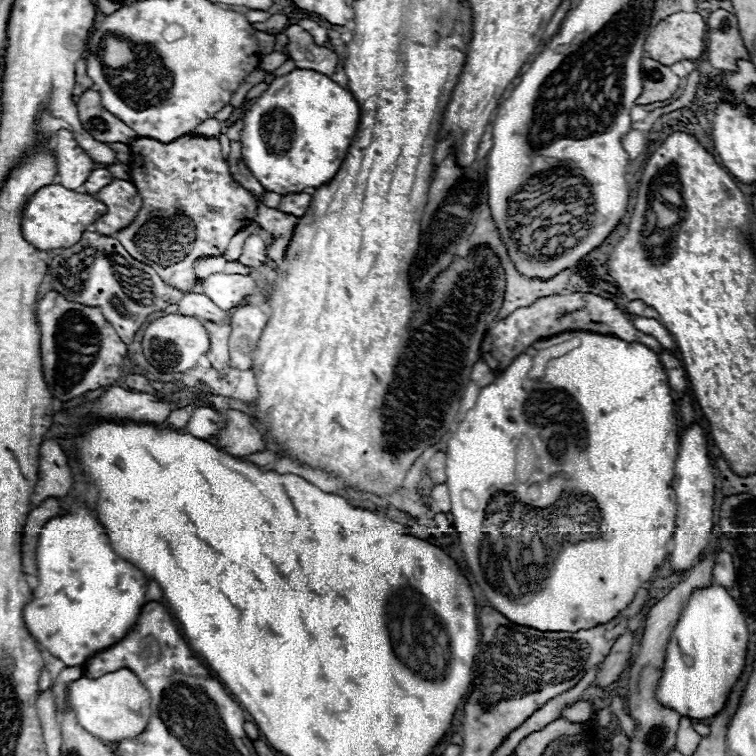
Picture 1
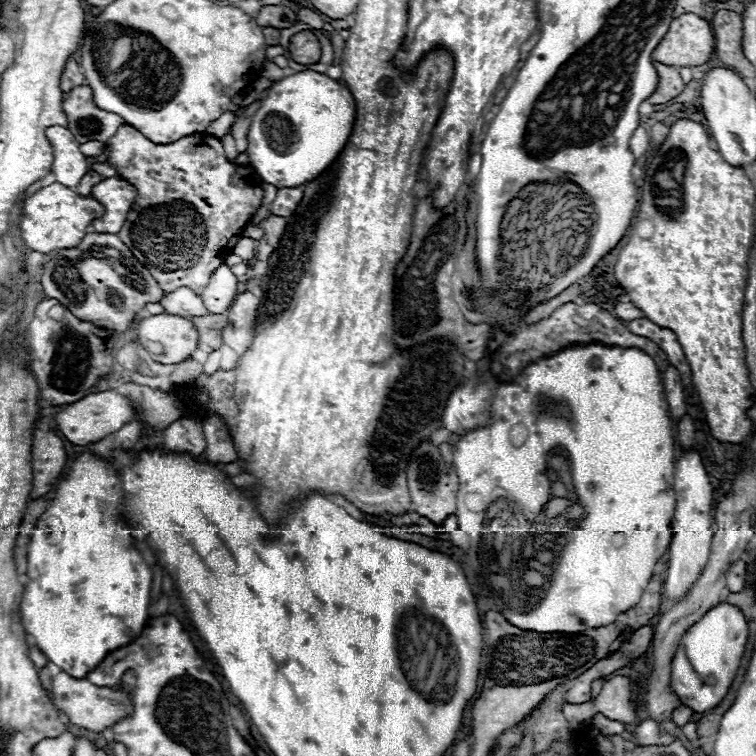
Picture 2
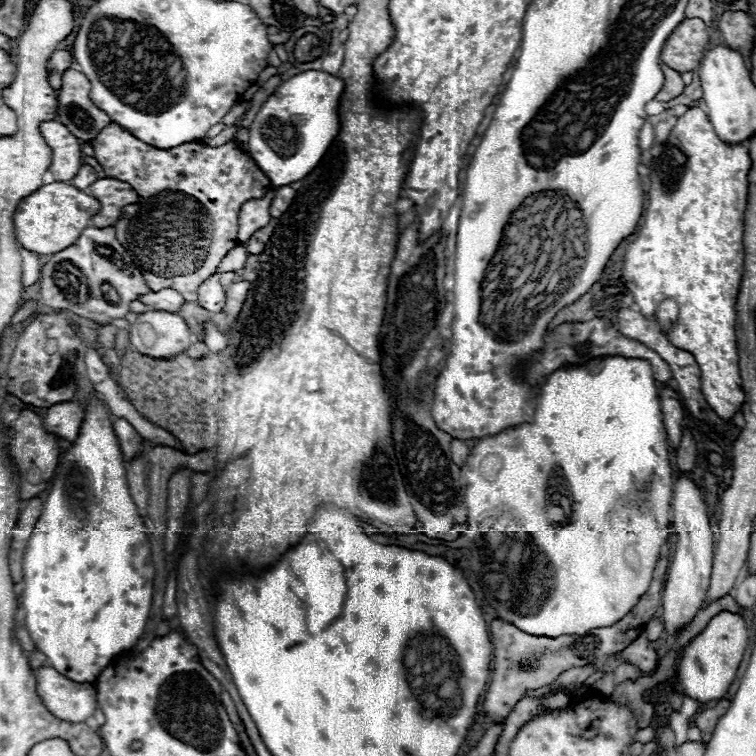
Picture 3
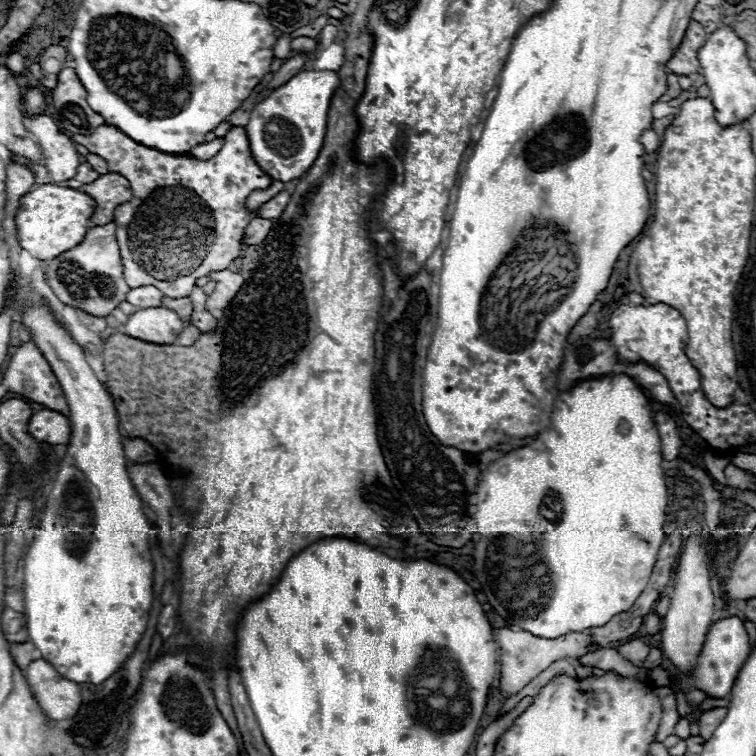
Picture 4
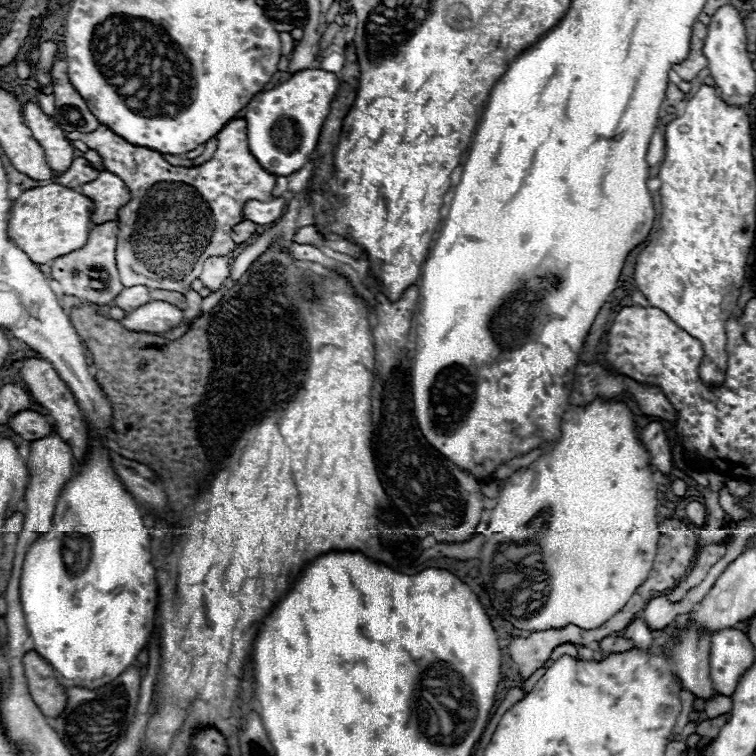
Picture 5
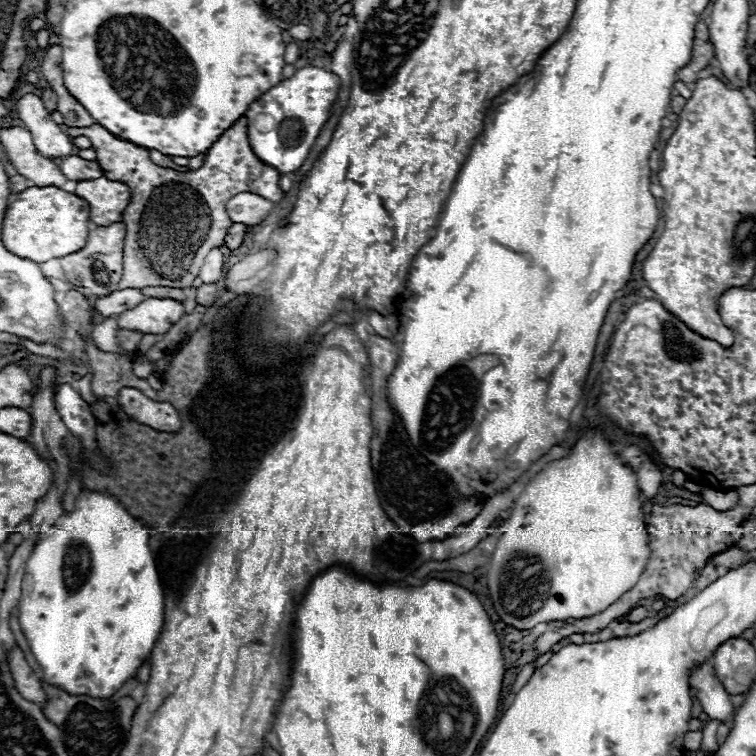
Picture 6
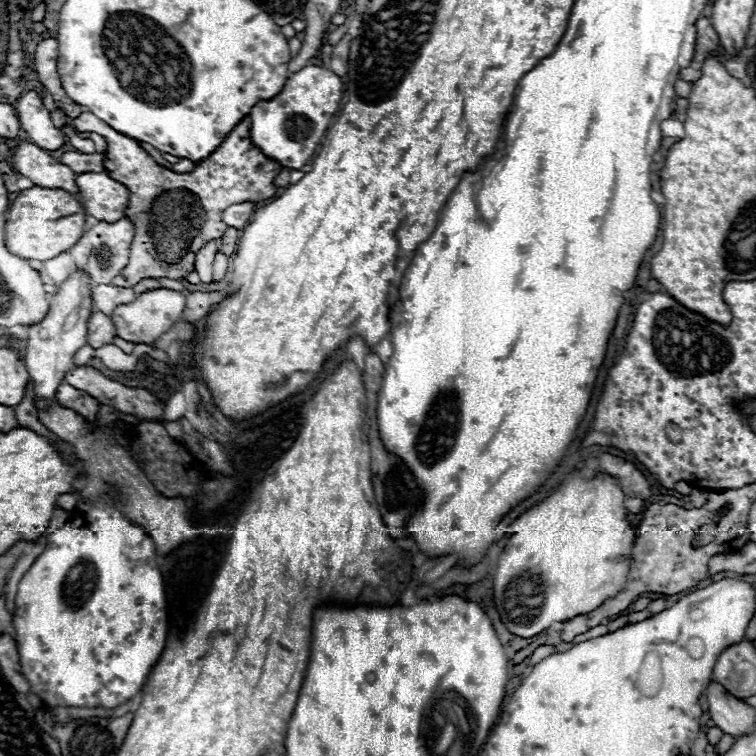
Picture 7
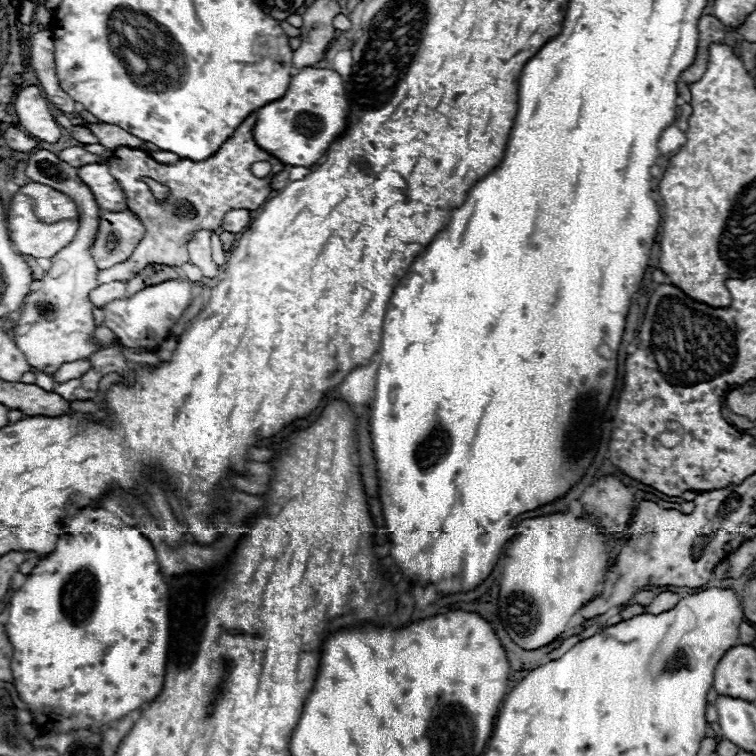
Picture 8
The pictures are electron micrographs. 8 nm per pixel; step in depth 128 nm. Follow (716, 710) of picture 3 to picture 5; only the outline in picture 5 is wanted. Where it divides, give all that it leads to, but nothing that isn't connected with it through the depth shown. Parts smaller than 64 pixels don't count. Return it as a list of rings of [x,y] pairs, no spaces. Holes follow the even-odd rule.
[[[716,716],[716,718],[708,718],[708,720],[702,720],[698,726],[696,726],[696,734],[698,736],[706,736],[710,740],[714,740],[718,736],[718,732],[722,730],[722,726],[726,724],[726,716]]]

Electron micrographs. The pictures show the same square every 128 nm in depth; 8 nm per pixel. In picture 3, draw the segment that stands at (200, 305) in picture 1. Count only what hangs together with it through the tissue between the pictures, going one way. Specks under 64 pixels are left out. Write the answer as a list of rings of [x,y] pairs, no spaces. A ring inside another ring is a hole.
[[[164,288],[160,292],[150,292],[146,296],[140,296],[138,300],[152,308],[166,308],[166,312],[180,312],[182,304],[186,302],[184,296],[180,292],[174,292],[172,288]]]

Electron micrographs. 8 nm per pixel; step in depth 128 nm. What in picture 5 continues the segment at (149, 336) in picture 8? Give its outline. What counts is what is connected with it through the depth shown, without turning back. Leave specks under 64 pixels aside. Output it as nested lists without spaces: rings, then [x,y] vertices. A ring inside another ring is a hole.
[[[154,300],[150,304],[144,304],[136,308],[132,314],[126,314],[120,324],[124,328],[130,328],[132,332],[148,332],[148,334],[162,334],[178,324],[182,324],[184,316],[182,310],[168,302]]]

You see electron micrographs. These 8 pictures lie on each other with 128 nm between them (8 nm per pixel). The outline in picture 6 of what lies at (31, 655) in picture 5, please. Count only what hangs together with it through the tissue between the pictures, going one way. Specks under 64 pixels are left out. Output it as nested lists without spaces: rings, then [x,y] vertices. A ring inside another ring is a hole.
[[[20,648],[12,650],[10,668],[12,668],[12,676],[14,676],[16,688],[22,694],[22,698],[26,698],[30,702],[36,702],[40,706],[48,702],[48,694],[40,686],[40,680],[36,676],[32,676],[32,668],[26,662],[26,656],[24,656],[24,652]]]

